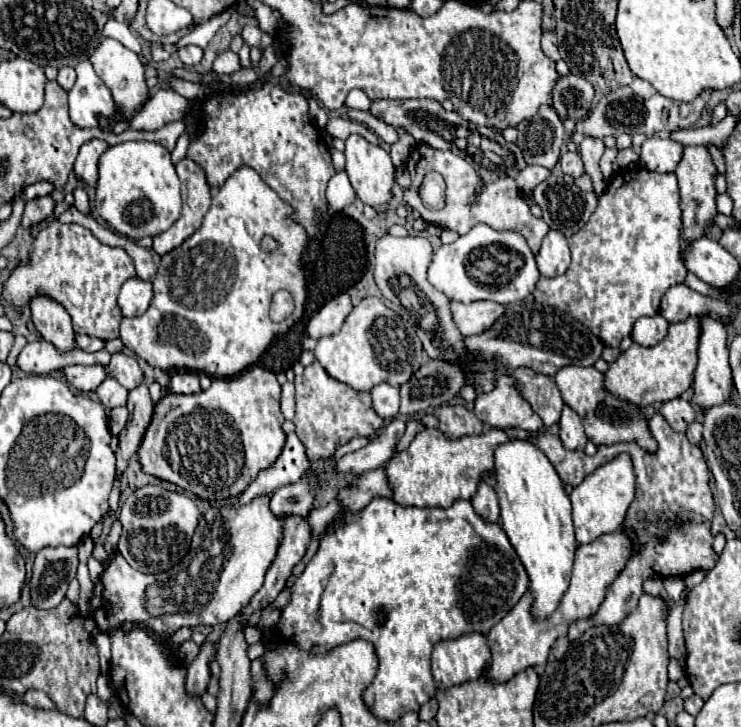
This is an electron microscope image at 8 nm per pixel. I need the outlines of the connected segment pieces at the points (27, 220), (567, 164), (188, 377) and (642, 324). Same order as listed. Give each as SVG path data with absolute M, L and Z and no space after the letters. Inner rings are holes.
M43 196L43 198L33 198L25 204L25 212L23 212L23 220L21 220L21 226L25 228L31 228L39 222L43 222L45 218L49 218L53 214L53 208L55 208L55 202L51 196Z
M565 152L565 154L561 154L559 162L561 162L563 174L569 174L573 178L577 178L577 176L583 174L583 162L581 162L579 152Z
M183 370L183 372L173 372L169 378L169 390L173 394L197 394L199 388L199 376L195 372Z
M661 314L643 316L633 324L631 338L633 338L633 342L637 342L641 346L655 346L657 342L661 342L665 338L667 326L669 326L669 322Z

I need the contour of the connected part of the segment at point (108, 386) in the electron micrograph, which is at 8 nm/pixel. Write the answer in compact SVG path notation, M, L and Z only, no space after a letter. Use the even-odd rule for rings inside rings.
M111 376L105 378L95 392L97 392L101 404L109 410L117 408L117 406L125 406L125 402L127 402L127 390Z

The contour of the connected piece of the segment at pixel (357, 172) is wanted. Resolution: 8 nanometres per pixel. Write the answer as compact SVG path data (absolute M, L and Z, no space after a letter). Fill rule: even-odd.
M353 134L345 140L345 172L351 180L351 186L355 188L357 198L375 208L377 212L385 212L391 198L393 198L393 186L395 186L395 166L389 158L389 154L385 150L381 150L379 146L369 144L365 138Z

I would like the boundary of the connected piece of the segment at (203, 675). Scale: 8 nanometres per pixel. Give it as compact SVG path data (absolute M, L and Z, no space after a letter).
M213 642L203 644L199 656L195 658L193 664L189 664L187 668L187 678L185 678L185 688L189 692L189 696L201 696L207 690L207 682L211 678L209 672L209 662L215 658L215 650L213 650Z

